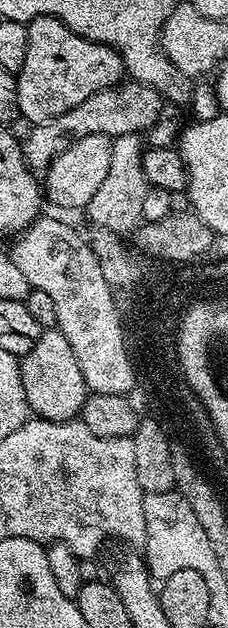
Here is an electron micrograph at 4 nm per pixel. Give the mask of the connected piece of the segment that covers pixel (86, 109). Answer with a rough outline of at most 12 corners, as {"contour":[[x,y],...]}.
{"contour":[[125,79],[35,125],[22,141],[33,170],[90,134],[144,134],[166,101]]}

